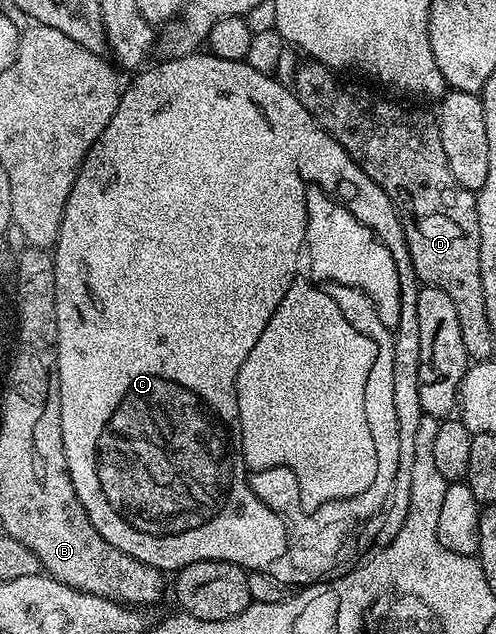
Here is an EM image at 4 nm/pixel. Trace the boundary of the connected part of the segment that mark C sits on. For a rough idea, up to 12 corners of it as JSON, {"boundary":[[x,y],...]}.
{"boundary":[[150,65],[51,250],[63,452],[148,566],[265,572],[237,377],[320,186],[399,207],[288,85]]}

